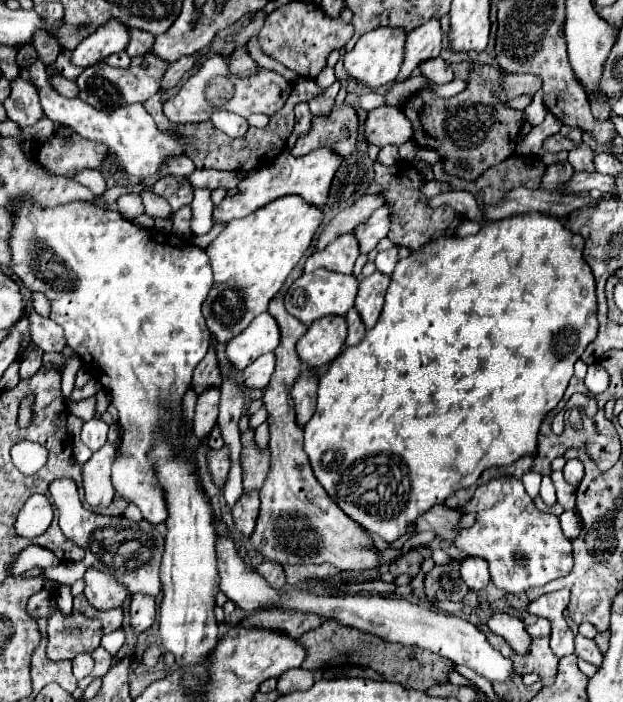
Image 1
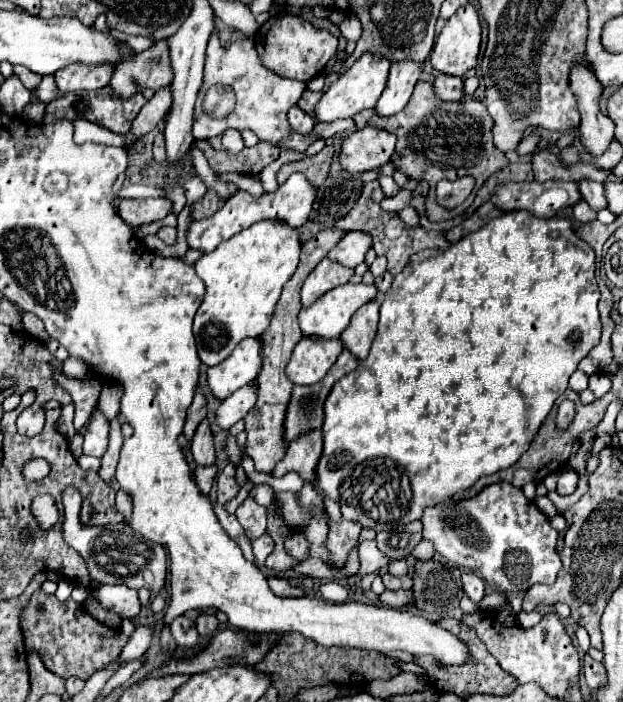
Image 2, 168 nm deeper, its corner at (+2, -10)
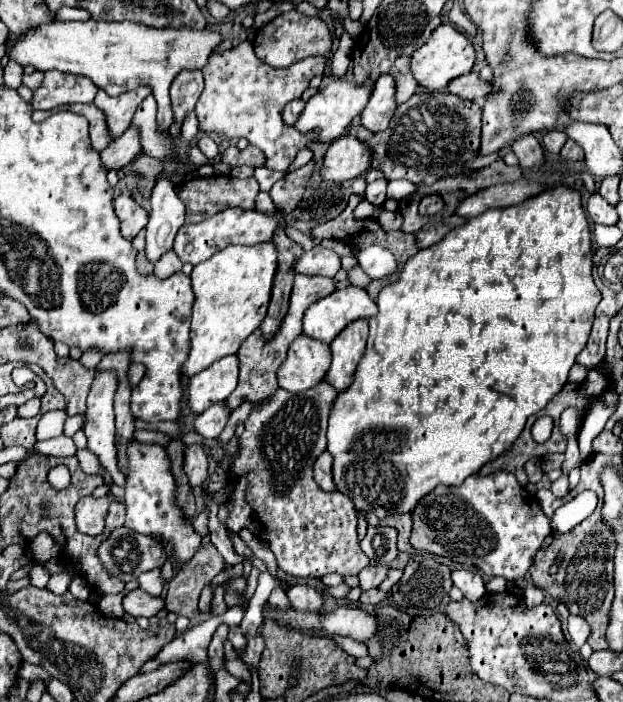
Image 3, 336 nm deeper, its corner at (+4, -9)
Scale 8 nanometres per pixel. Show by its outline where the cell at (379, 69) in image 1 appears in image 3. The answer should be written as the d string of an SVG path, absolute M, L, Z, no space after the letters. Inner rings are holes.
M337 78L337 80L329 82L323 90L319 90L315 96L309 98L309 102L305 104L303 114L295 122L295 128L301 130L301 132L321 128L321 134L317 136L317 142L329 142L329 140L339 138L345 132L345 128L351 124L351 120L355 116L359 116L361 110L365 108L365 102L369 100L369 94L373 92L373 84L375 82L365 82L363 86L357 86L357 84L353 84L345 78Z

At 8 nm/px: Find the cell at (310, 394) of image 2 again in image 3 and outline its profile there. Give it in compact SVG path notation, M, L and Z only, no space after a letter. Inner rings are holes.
M325 378L315 388L309 388L301 394L291 394L279 388L269 398L269 402L253 410L251 416L245 420L239 458L233 462L227 478L227 482L233 486L233 492L227 500L227 528L231 532L249 528L257 538L267 540L279 568L295 578L323 578L327 574L355 576L369 564L369 558L363 554L357 542L357 510L353 502L349 502L345 494L321 490L311 476L315 458L327 448L327 418L335 396L337 390L333 390L333 386L325 382Z

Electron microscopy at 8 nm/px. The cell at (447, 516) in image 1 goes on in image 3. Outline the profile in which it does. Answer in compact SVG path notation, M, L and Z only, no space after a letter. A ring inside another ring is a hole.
M391 526L367 528L367 536L361 542L361 550L373 564L391 564L397 556L397 530Z

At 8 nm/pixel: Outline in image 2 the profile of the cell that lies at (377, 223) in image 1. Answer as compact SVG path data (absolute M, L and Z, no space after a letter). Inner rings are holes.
M351 233L345 235L329 253L327 259L343 265L343 267L355 267L359 263L363 263L367 249L371 247L371 239L367 239L367 235L359 235L359 233Z

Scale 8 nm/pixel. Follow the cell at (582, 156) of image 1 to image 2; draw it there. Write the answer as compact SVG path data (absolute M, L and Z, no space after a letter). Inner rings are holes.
M583 179L579 183L579 193L589 203L589 207L593 211L601 211L601 209L607 207L607 197L605 197L603 183L595 183L595 181L585 181Z

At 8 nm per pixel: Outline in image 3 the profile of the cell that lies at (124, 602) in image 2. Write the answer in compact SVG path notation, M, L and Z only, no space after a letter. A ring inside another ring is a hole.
M141 588L133 590L133 592L127 592L123 596L123 610L127 614L131 614L133 618L139 618L139 616L145 616L145 618L151 618L153 614L159 612L159 608L163 608L165 602L163 598L155 598L147 592L143 592Z

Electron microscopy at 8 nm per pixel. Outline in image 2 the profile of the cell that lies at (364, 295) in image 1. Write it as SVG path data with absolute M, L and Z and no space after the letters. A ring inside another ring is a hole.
M371 301L367 305L363 305L353 315L351 323L341 333L339 339L353 357L357 357L357 359L367 357L369 347L371 347L375 333L377 333L377 319L379 319L379 303Z

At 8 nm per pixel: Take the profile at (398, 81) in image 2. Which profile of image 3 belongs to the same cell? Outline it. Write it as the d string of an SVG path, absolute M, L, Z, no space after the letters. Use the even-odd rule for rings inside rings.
M381 74L365 110L361 112L361 124L373 132L385 130L389 128L395 110L397 110L397 100L393 90L393 78L389 78L389 74Z

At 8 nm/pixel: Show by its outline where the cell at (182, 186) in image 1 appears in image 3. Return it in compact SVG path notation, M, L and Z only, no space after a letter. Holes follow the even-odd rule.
M119 194L113 202L115 206L115 212L121 220L121 234L127 238L127 240L133 240L133 236L147 226L147 220L149 220L149 214L143 206L139 206L135 202L133 196L129 194Z

